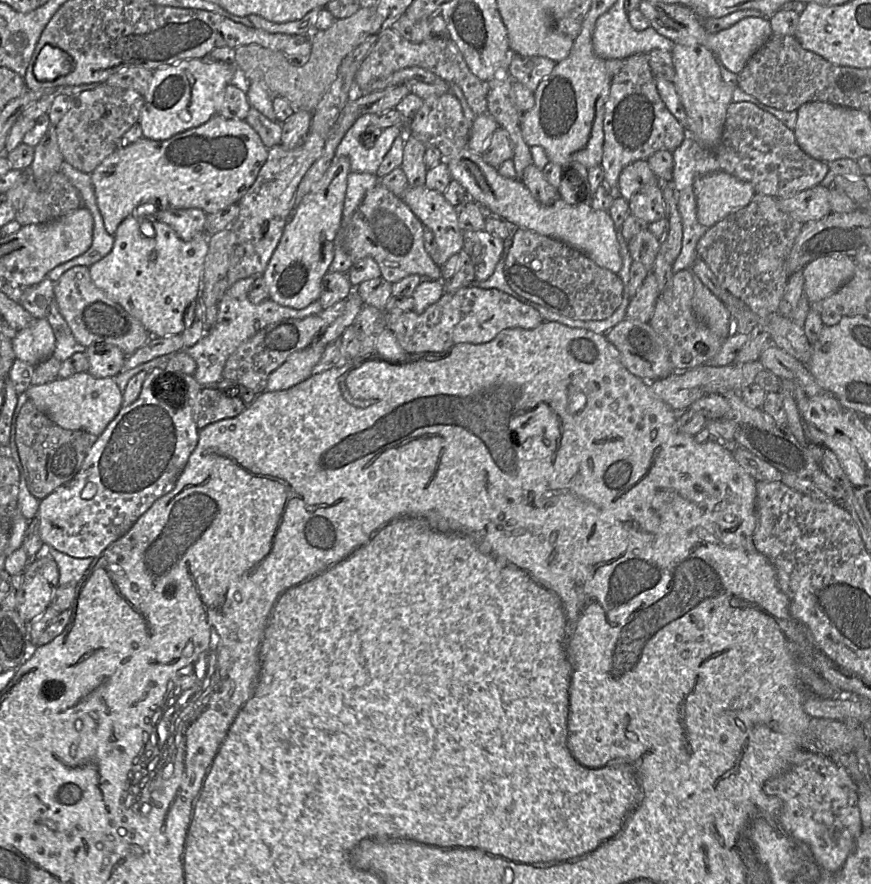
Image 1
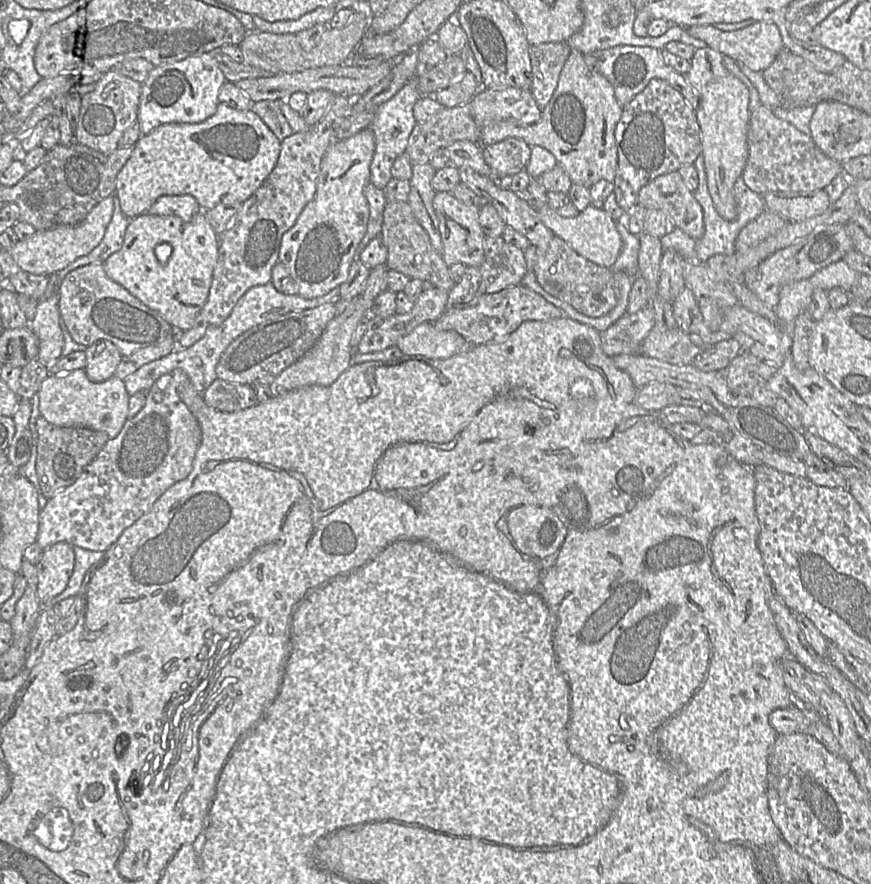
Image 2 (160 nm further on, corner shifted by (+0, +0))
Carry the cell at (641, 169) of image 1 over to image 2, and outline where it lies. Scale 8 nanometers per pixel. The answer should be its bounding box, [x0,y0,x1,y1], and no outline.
[638,171,704,240]

